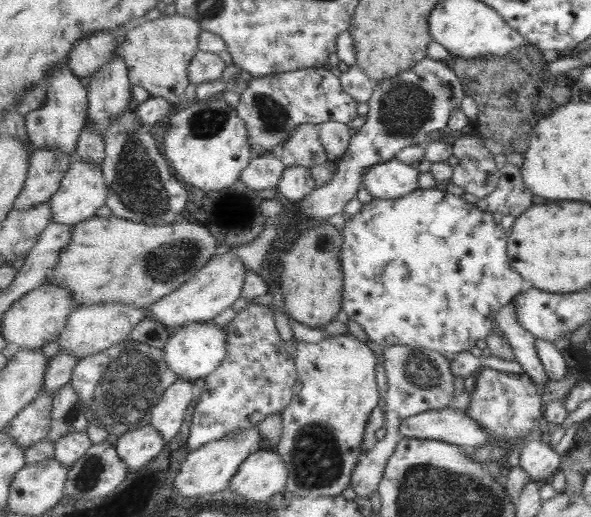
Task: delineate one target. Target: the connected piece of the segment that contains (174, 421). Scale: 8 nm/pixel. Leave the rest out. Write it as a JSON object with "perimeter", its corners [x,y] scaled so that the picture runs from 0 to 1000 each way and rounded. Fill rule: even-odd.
{"perimeter":[[[303,731],[283,752],[276,772],[257,793],[255,818],[277,841],[281,855],[301,845],[325,776],[328,776],[328,739]]]}

